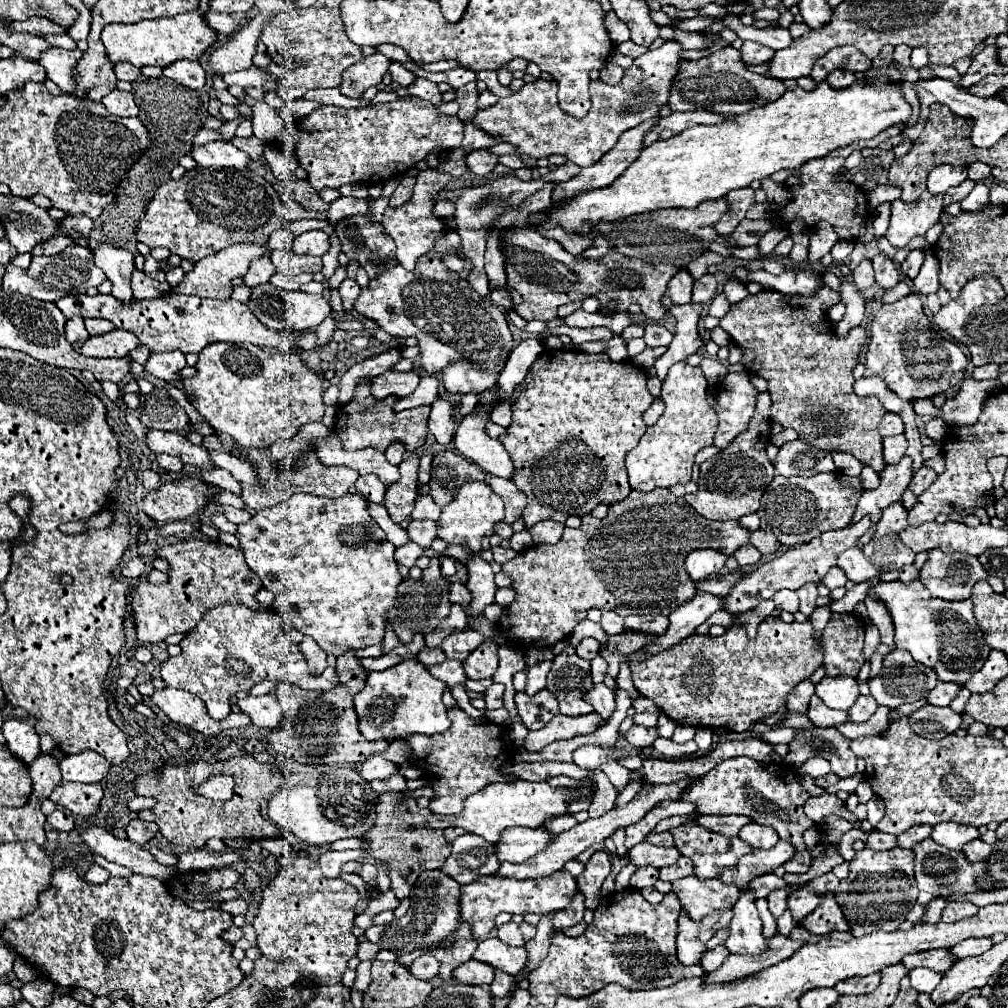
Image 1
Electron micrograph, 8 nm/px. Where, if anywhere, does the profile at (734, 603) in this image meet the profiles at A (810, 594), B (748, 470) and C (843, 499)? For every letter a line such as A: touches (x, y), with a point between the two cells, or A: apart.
A: touches (807, 582)
B: apart
C: touches (820, 534)

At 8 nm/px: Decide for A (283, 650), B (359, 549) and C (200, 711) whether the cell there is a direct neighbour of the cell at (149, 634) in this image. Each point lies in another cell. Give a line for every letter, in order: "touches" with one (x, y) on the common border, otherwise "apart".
A: touches (222, 605)
B: touches (251, 568)
C: apart

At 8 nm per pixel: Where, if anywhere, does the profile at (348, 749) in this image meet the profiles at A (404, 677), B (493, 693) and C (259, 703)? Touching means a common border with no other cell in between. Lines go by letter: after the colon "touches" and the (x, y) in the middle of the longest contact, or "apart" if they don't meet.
A: touches (358, 719)
B: apart
C: touches (281, 710)

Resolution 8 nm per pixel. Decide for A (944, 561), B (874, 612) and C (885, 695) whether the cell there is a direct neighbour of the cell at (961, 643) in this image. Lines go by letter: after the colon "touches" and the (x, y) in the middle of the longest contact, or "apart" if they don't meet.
A: touches (939, 596)
B: touches (888, 614)
C: touches (918, 661)

